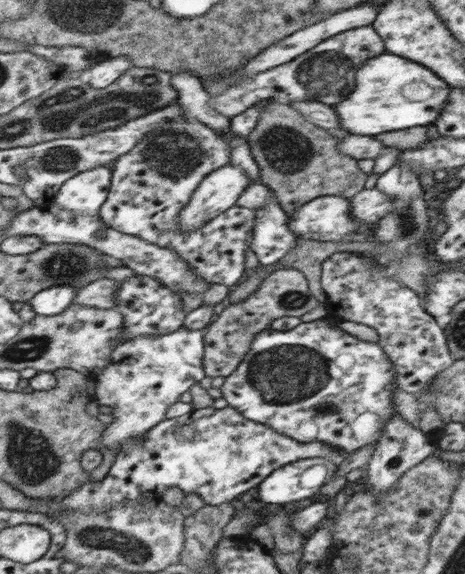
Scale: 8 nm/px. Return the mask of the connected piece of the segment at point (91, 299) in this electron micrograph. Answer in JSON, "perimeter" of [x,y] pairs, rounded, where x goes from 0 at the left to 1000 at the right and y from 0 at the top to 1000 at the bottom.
{"perimeter":[[[226,483],[213,484],[170,502],[157,517],[157,526],[204,538],[243,537],[252,498],[252,490]]]}

